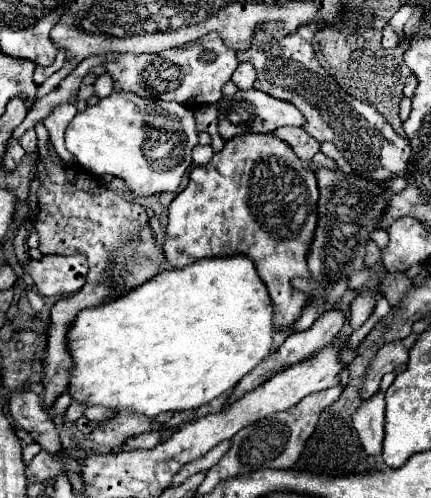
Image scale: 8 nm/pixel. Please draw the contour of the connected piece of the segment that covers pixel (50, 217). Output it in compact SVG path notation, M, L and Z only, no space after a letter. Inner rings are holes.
M51 142L47 144L49 158L43 160L45 176L41 180L41 190L37 200L41 212L37 216L39 250L43 254L77 254L81 252L89 262L89 274L85 286L71 298L61 298L51 308L51 320L47 328L47 356L43 360L43 396L39 402L43 408L53 406L53 402L67 390L71 358L67 352L67 330L71 320L81 308L91 308L123 296L131 288L141 286L159 274L165 256L153 240L151 226L147 222L145 210L127 198L105 186L97 176L79 164L63 164L63 160L53 152Z

